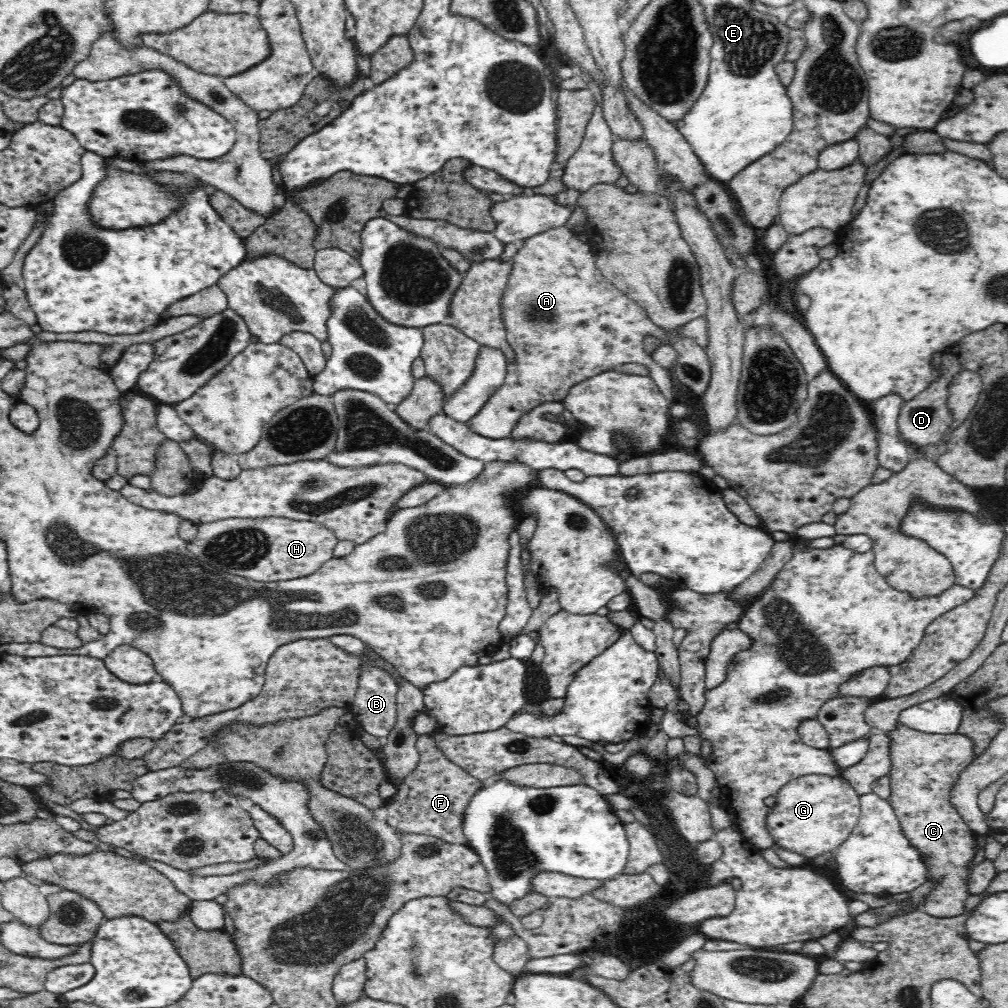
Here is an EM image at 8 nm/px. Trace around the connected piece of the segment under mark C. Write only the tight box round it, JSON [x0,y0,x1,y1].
[887,724,976,918]

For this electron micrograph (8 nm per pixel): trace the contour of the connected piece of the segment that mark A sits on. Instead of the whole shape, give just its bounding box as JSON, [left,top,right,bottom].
[465,226,674,440]

